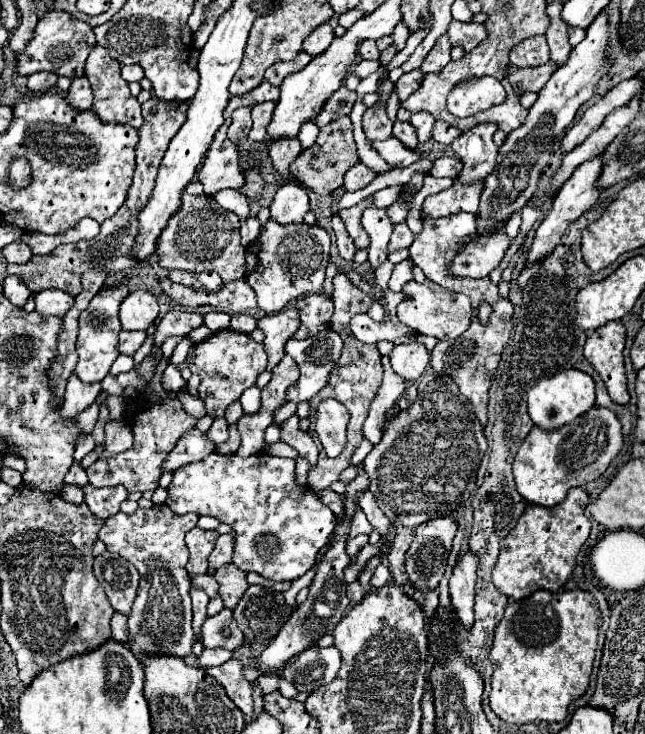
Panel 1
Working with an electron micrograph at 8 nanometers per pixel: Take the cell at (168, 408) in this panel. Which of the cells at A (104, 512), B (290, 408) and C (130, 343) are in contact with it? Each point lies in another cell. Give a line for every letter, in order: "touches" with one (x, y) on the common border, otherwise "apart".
A: touches (109, 486)
B: apart
C: apart

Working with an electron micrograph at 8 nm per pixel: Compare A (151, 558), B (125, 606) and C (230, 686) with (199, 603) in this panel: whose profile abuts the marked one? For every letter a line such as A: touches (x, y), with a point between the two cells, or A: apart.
A: touches (192, 614)
B: apart
C: apart

